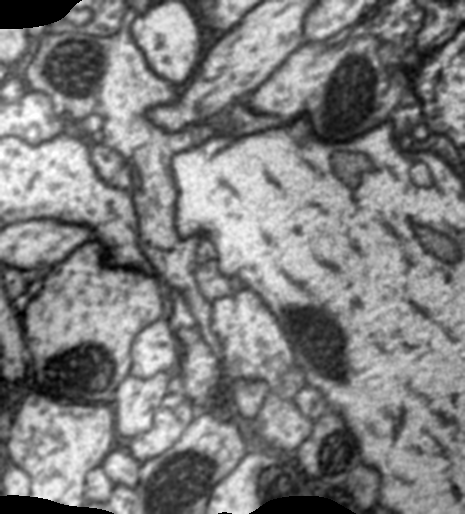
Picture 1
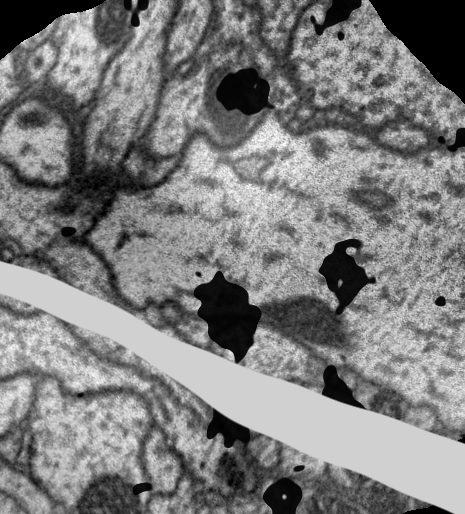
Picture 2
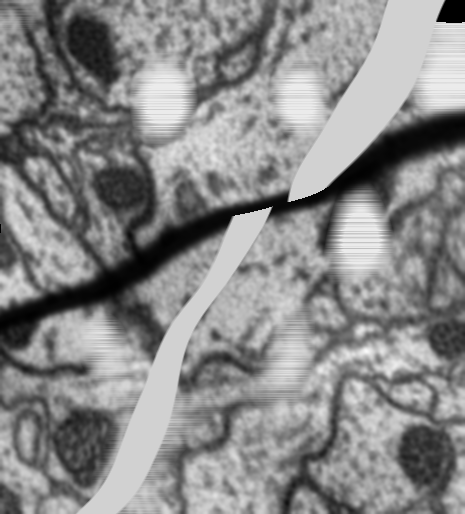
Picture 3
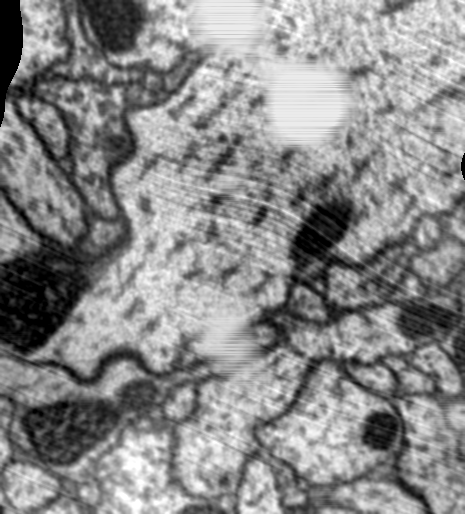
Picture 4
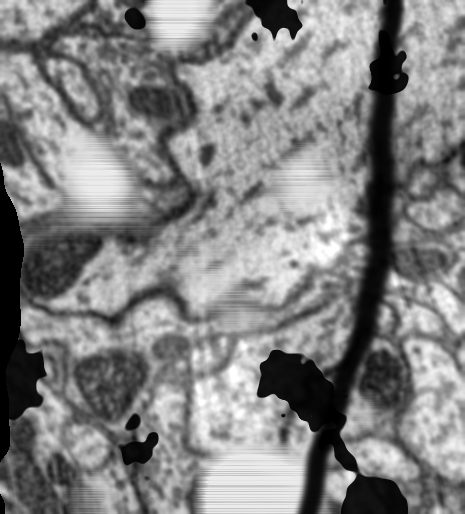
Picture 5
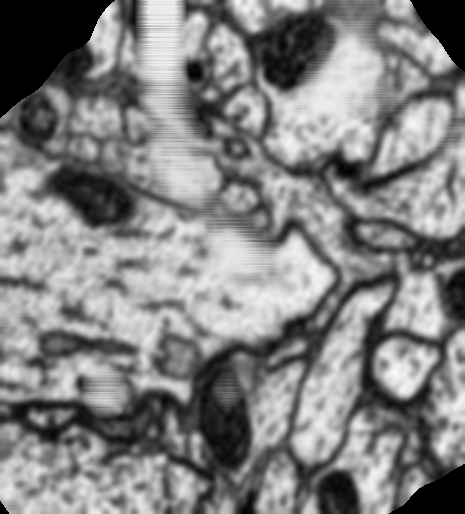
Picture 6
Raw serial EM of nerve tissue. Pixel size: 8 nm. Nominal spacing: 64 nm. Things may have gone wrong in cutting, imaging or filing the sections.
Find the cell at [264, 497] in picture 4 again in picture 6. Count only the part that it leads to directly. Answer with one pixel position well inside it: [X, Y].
[416, 131]

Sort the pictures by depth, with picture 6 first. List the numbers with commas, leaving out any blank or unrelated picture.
6, 1, 2, 3, 5, 4

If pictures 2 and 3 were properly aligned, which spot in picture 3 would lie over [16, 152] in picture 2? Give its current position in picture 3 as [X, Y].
[50, 351]

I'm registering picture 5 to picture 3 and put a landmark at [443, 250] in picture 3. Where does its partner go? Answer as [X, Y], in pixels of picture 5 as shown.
[404, 213]

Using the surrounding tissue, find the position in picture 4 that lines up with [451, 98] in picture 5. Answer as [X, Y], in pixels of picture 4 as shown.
[447, 153]

